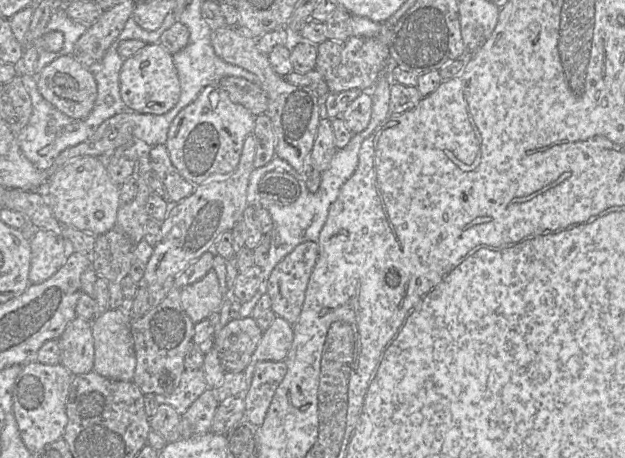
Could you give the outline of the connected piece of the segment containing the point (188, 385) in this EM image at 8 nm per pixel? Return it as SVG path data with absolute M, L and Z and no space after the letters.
M185 369L179 387L170 395L150 394L159 404L172 406L180 415L185 413L190 405L209 389L205 381L203 370Z

